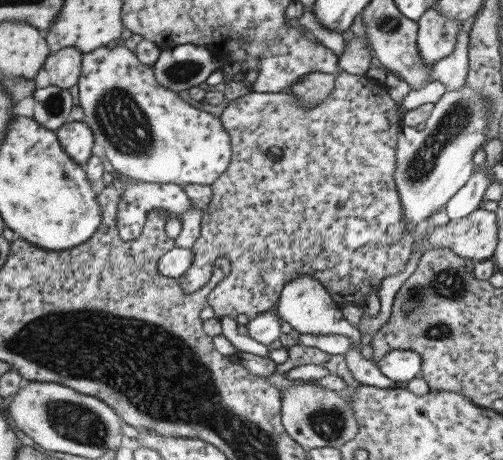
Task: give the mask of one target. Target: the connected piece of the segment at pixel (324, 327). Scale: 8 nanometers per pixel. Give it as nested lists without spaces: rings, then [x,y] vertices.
[[[312,275],[301,276],[285,284],[277,304],[276,310],[281,321],[292,325],[292,329],[300,334],[314,334],[316,336],[338,334],[348,337],[351,341],[351,346],[356,346],[358,350],[364,347],[361,344],[362,335],[354,321],[346,321],[343,318],[343,306],[336,303],[330,297],[326,287]]]

